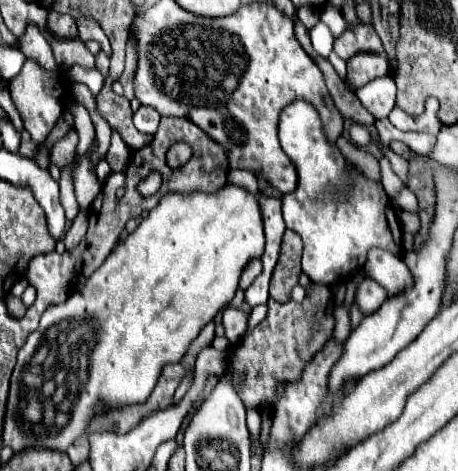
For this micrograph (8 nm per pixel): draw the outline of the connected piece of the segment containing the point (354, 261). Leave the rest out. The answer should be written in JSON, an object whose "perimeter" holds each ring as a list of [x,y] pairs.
{"perimeter":[[[297,100],[281,112],[279,140],[283,152],[293,160],[299,176],[297,188],[291,194],[281,196],[283,220],[289,230],[297,232],[303,238],[303,272],[311,278],[311,282],[327,286],[343,282],[349,274],[365,266],[367,252],[371,248],[383,248],[395,256],[401,256],[401,224],[383,184],[369,180],[363,172],[353,172],[349,168],[349,162],[341,150],[325,140],[321,118],[309,102]]]}

